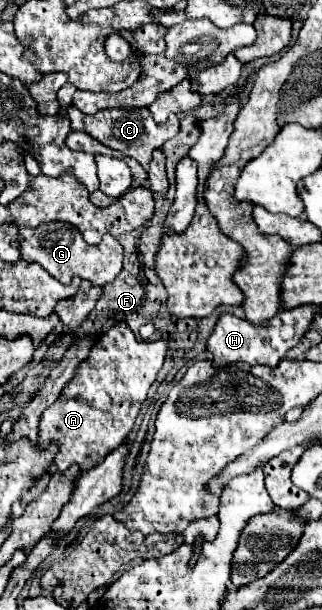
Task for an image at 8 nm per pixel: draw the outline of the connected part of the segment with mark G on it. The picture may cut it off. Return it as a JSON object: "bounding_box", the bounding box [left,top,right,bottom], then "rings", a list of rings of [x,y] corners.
{"bounding_box":[19,222,123,286],"rings":[[[47,222],[37,228],[21,226],[19,252],[23,260],[41,264],[53,278],[57,278],[63,284],[69,284],[73,276],[79,276],[89,280],[93,286],[105,286],[107,282],[113,282],[117,278],[117,274],[121,272],[121,262],[123,262],[123,248],[115,236],[105,234],[101,244],[89,246],[81,238],[79,230],[65,222]]]}

